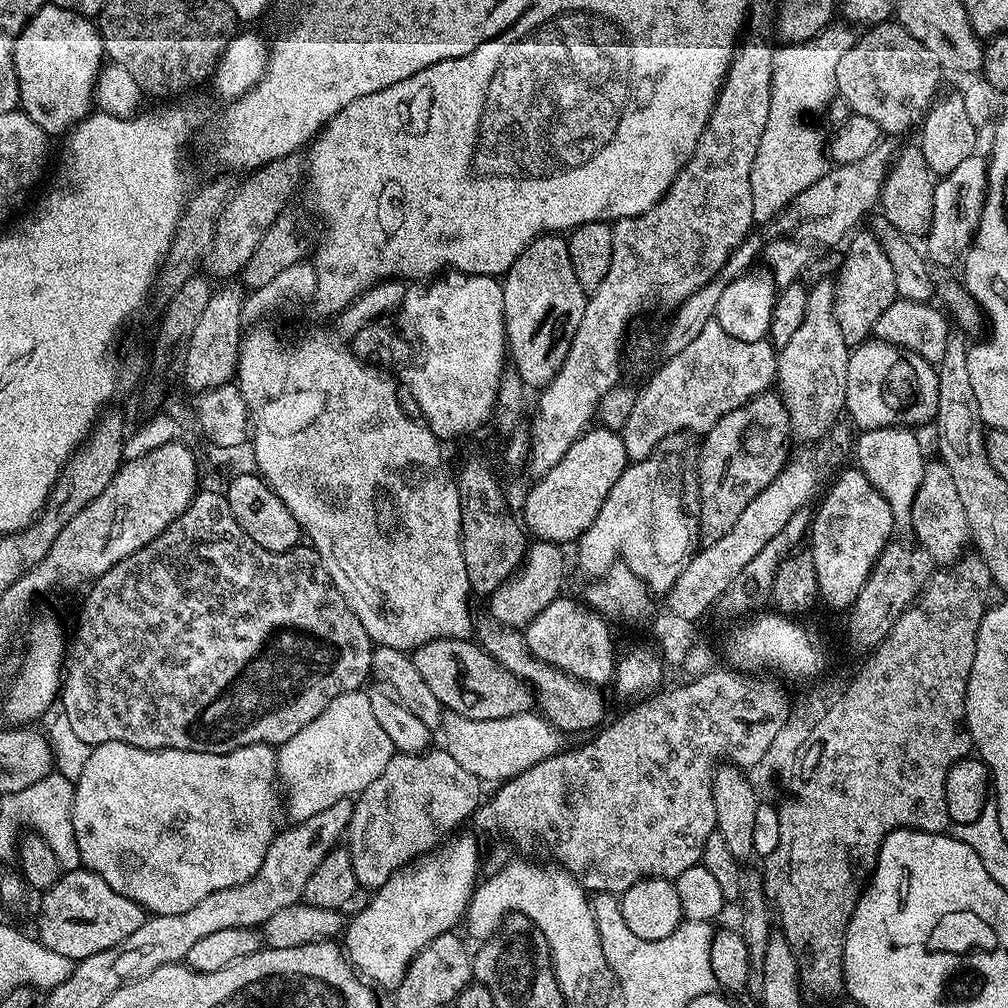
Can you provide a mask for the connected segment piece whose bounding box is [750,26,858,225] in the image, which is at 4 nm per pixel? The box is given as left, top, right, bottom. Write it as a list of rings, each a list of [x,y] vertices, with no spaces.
[[[836,27],[825,28],[813,40],[801,44],[788,42],[780,46],[784,48],[775,49],[770,118],[750,170],[750,198],[754,202],[752,218],[757,225],[771,225],[796,195],[818,182],[830,167],[826,136],[816,129],[816,116],[823,117],[828,103],[837,95],[838,62],[842,62],[842,54],[846,54],[858,39],[851,27]]]

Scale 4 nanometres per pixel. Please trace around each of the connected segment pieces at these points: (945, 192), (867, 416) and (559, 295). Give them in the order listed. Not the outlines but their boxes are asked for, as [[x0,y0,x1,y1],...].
[[926,154,988,265],[845,338,938,431],[502,234,588,390]]

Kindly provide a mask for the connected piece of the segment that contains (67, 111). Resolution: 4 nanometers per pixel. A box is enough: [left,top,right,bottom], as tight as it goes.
[14,2,106,133]

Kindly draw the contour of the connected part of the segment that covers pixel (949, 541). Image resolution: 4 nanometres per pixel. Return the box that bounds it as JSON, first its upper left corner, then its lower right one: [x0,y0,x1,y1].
[910,458,970,566]

